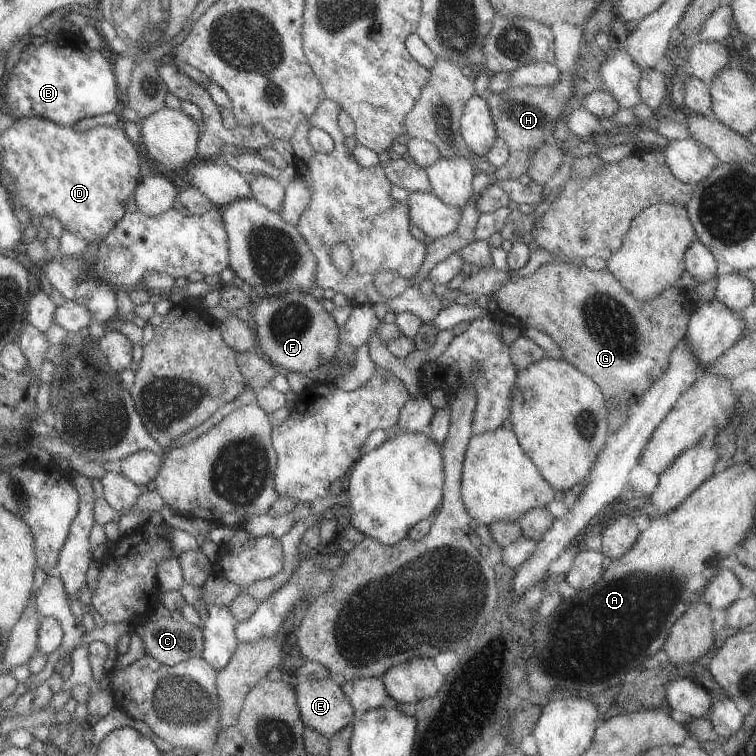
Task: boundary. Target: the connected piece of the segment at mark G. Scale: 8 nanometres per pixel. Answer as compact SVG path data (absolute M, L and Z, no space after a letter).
M561 261L559 263L544 263L541 264L534 272L531 272L531 274L521 277L512 276L509 278L504 285L501 285L493 294L490 294L487 311L489 312L489 318L499 324L514 327L533 327L540 330L543 334L552 338L553 342L555 342L557 346L560 346L563 360L572 364L577 368L577 370L580 370L585 374L585 376L593 379L593 382L597 385L597 388L601 391L605 400L611 398L613 395L617 395L618 397L623 398L623 400L626 400L626 403L630 405L633 404L641 394L643 394L649 386L653 384L653 381L656 381L657 378L665 372L673 347L684 338L686 324L693 311L693 307L694 300L684 291L675 286L671 286L664 291L661 291L651 300L640 301L633 298L633 295L629 294L629 291L625 290L625 287L622 287L620 282L617 282L617 279L613 278L613 275L609 271L606 271L605 269L594 271L585 267L585 265L581 263Z

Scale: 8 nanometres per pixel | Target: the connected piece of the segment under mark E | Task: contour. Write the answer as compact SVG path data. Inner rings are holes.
M329 677L297 680L293 691L305 727L330 737L351 724L353 709L335 680Z

